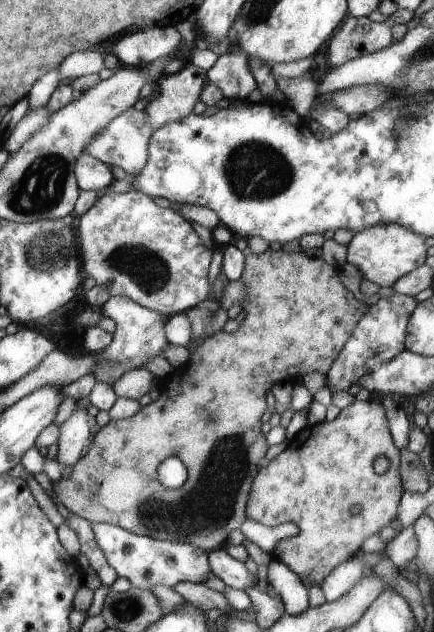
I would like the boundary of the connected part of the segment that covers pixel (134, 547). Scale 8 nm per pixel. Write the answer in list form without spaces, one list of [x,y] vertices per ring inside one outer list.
[[[92,524],[97,543],[118,577],[127,577],[133,587],[150,590],[153,586],[173,588],[181,582],[201,582],[210,571],[208,553],[187,542],[156,540],[111,524]]]

